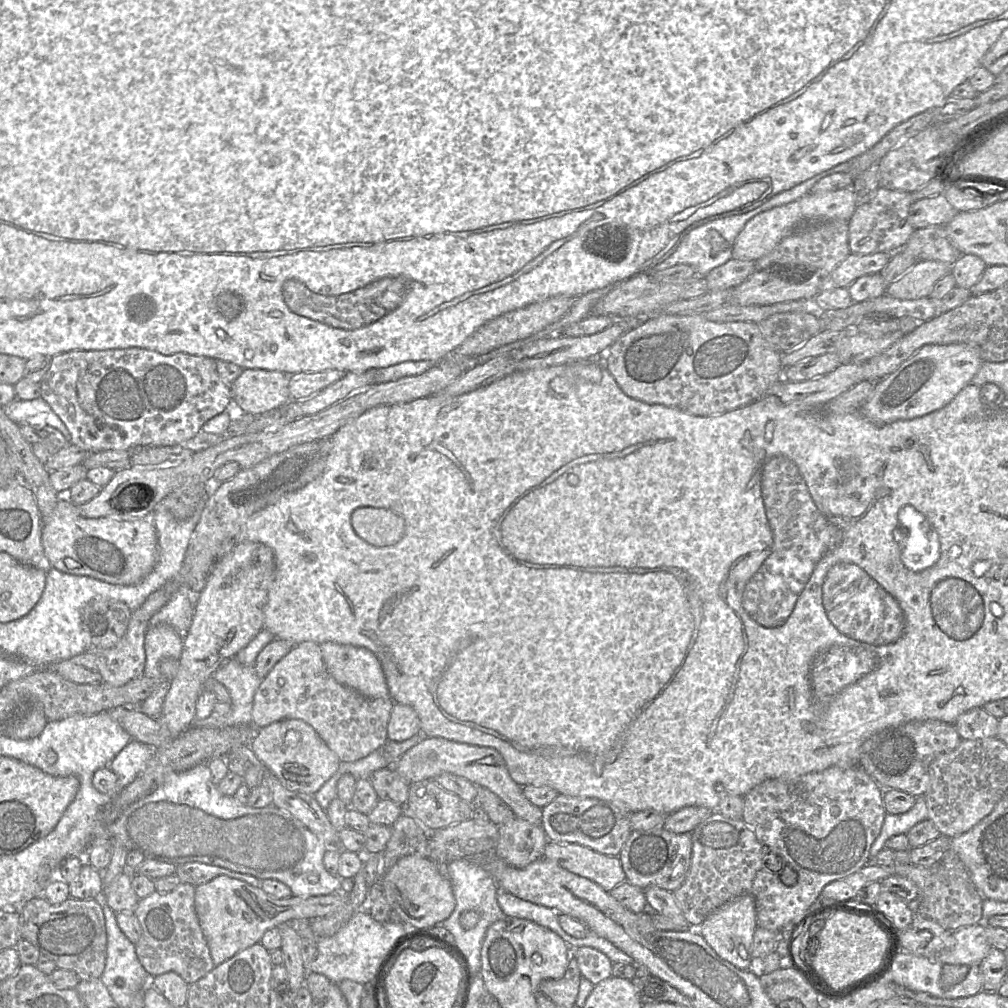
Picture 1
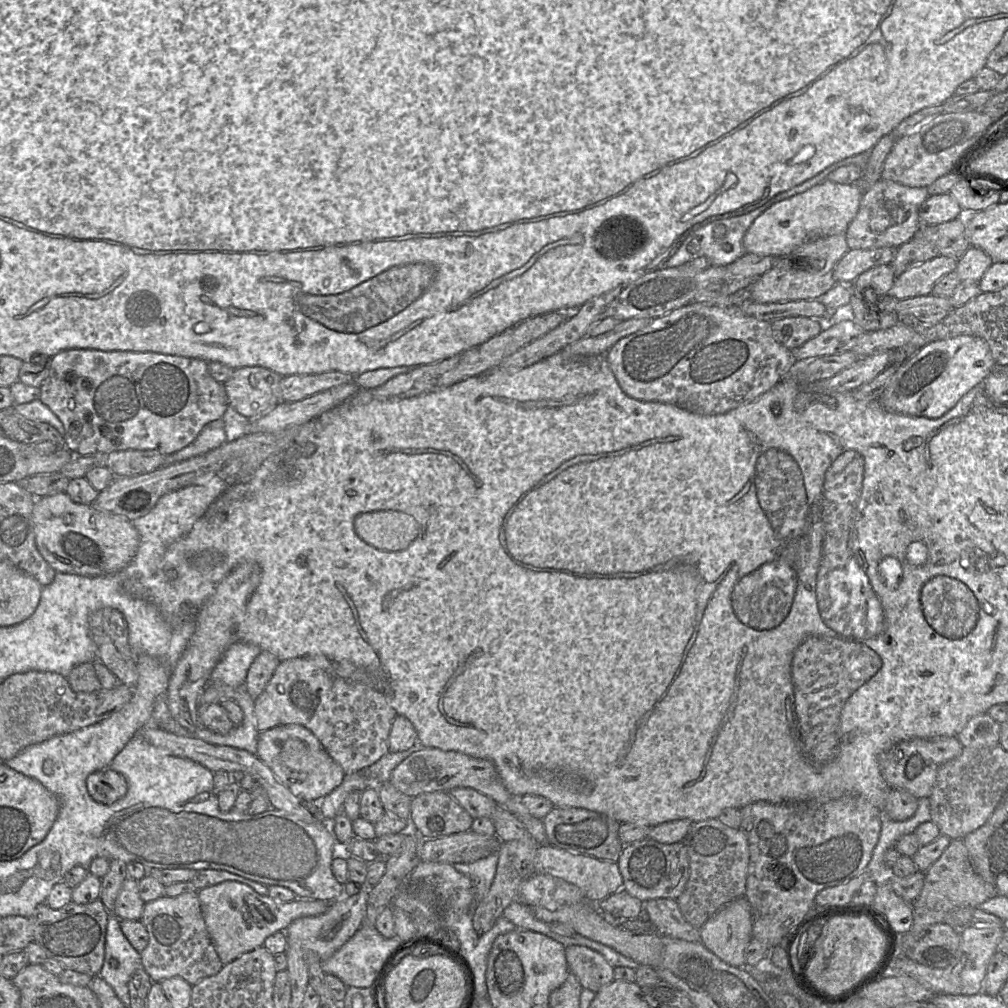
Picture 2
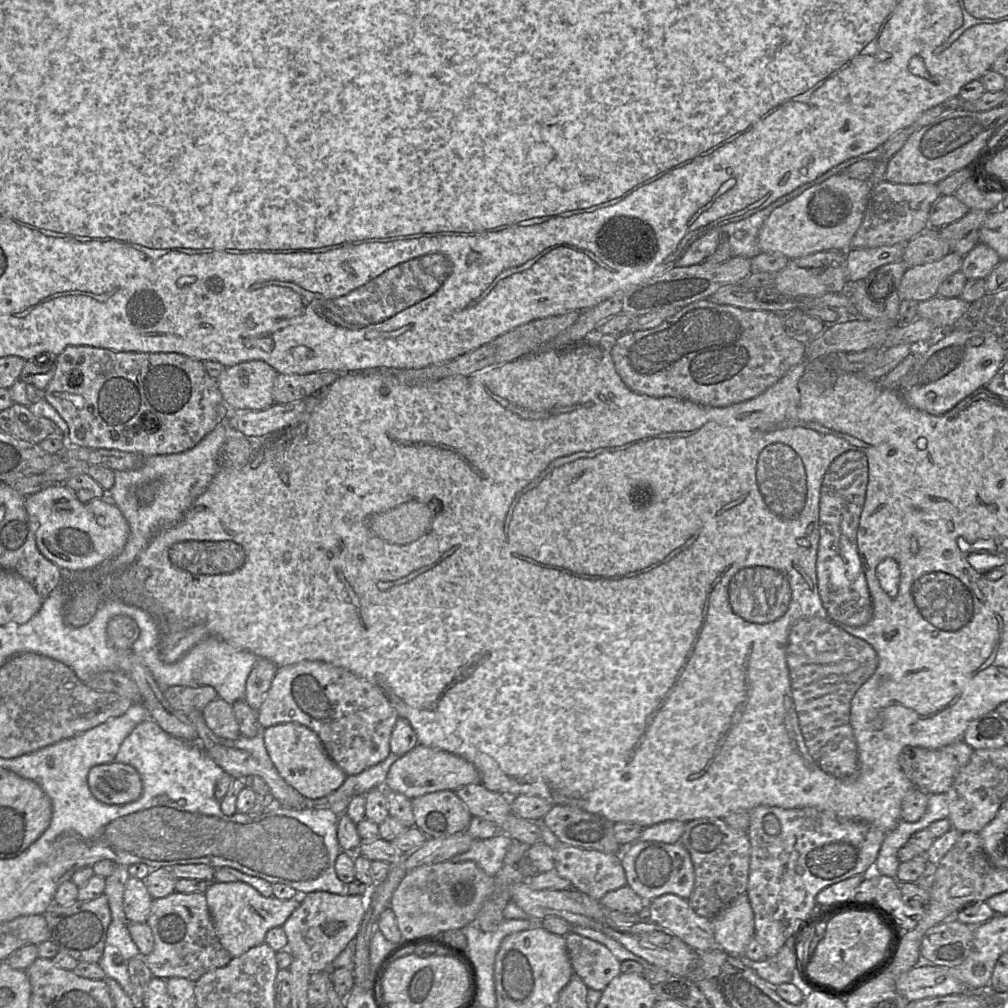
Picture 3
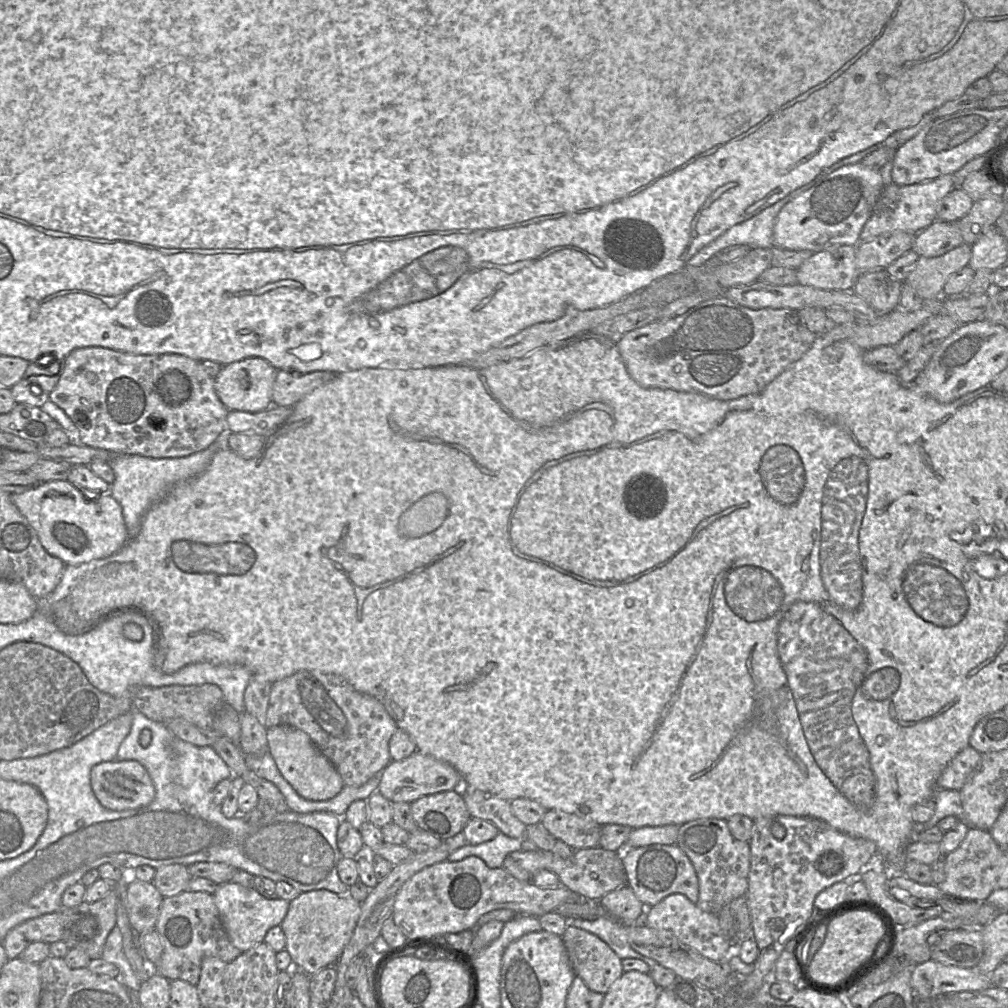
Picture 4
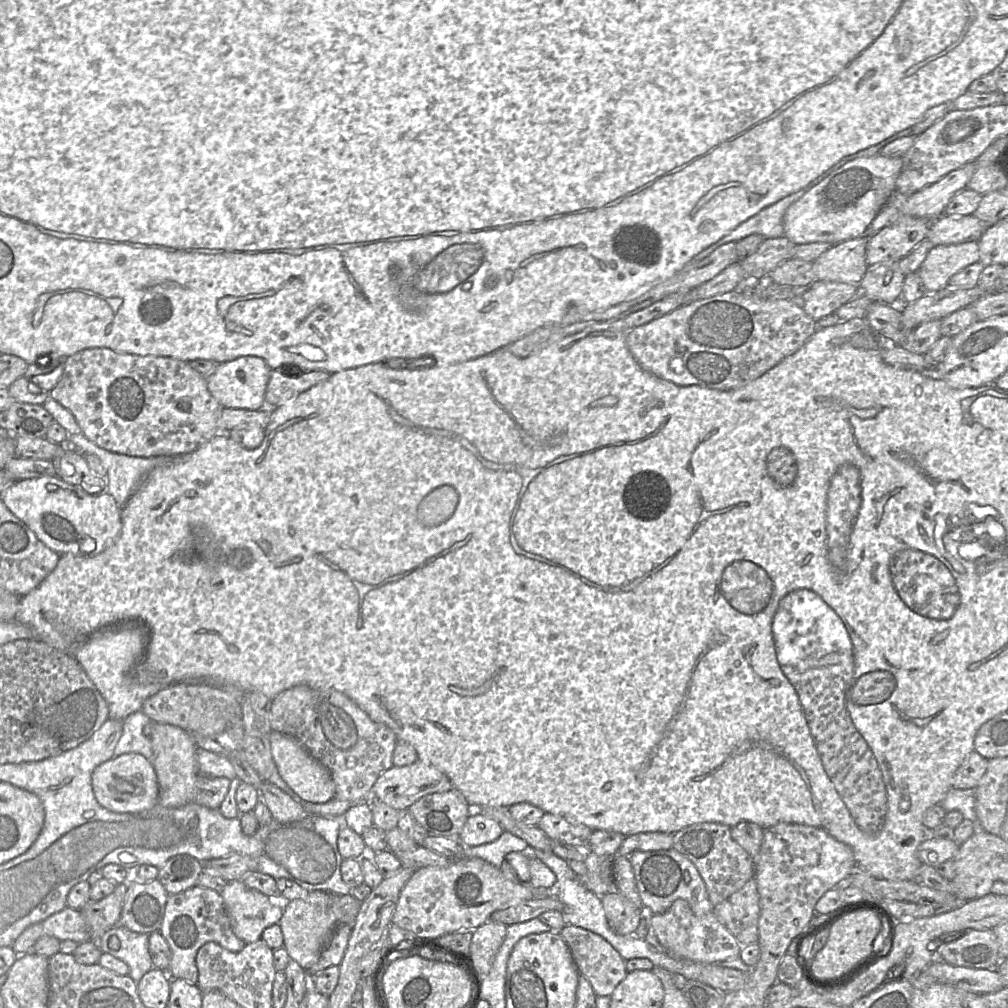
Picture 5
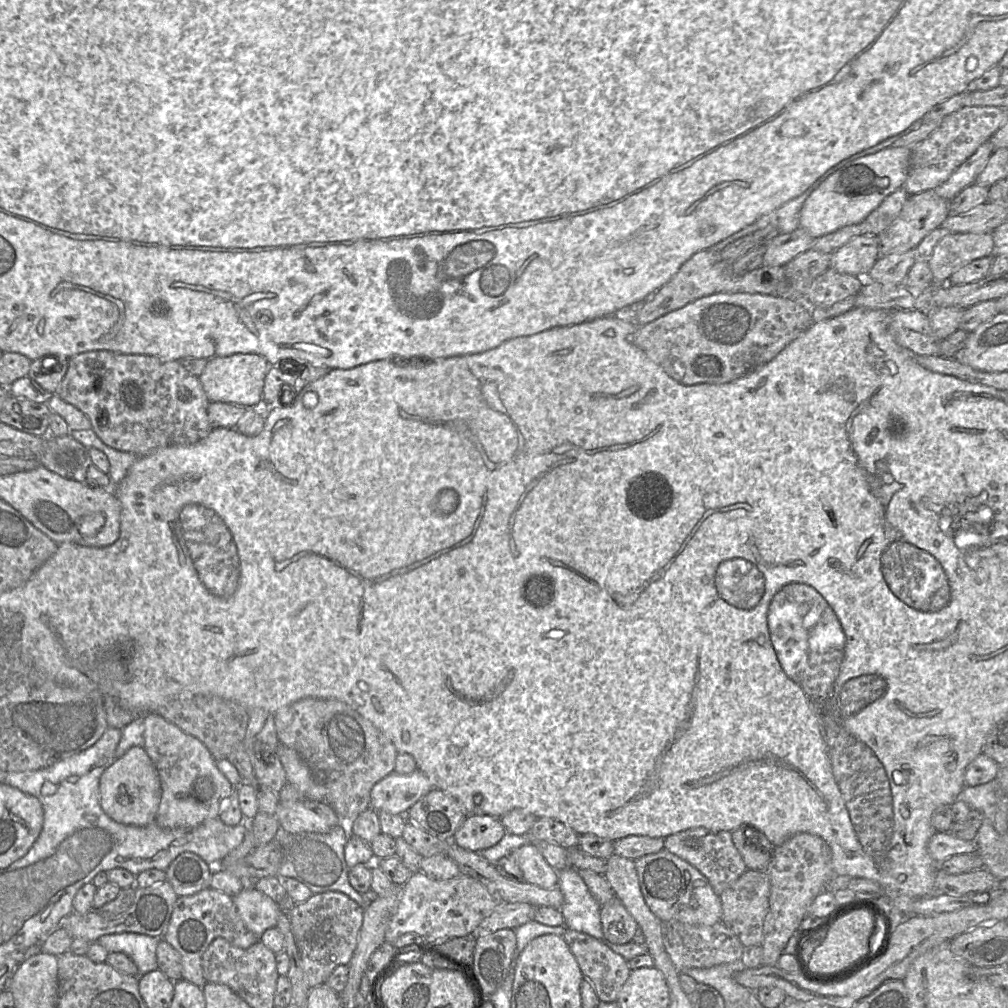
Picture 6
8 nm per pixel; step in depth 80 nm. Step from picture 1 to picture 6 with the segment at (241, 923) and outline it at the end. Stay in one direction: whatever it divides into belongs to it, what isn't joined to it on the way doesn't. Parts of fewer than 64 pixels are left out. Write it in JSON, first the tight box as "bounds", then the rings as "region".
{"bounds":[232,885,281,940],"region":[[[246,885],[232,899],[246,928],[259,940],[267,929],[276,927],[281,908],[263,892]]]}

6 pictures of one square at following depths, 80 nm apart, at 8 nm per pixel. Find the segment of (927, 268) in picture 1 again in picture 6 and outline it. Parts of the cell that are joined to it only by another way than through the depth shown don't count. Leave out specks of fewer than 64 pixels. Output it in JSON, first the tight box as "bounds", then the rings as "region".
{"bounds":[927,233,994,286],"region":[[[947,233],[934,247],[927,260],[933,274],[933,284],[942,286],[948,283],[950,276],[973,260],[993,256],[994,241],[991,233]]]}

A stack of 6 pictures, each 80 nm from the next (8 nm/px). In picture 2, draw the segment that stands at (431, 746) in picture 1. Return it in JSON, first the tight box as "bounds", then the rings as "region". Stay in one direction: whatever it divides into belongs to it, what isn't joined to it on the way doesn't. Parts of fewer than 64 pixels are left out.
{"bounds":[389,747,549,845],"region":[[[422,747],[393,769],[389,782],[396,789],[411,798],[426,792],[448,792],[457,787],[475,789],[512,813],[523,824],[538,845],[549,845],[542,820],[533,817],[522,804],[520,798],[506,789],[494,764],[490,760],[474,758],[456,751],[443,751],[438,748]]]}

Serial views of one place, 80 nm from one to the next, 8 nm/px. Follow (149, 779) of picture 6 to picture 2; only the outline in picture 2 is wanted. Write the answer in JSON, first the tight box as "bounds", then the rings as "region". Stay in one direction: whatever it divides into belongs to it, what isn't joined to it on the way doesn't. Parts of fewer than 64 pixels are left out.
{"bounds":[86,768,128,805],"region":[[[111,768],[92,772],[87,777],[86,786],[90,796],[105,805],[123,798],[128,791],[125,777]]]}

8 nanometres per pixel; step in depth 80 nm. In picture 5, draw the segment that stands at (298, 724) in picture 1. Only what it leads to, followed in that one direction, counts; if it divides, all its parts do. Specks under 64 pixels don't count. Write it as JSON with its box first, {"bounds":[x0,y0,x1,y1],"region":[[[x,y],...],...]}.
{"bounds":[269,730,335,803],"region":[[[272,730],[269,740],[272,757],[280,776],[302,800],[326,803],[335,797],[335,784],[330,771],[314,759],[296,739]]]}

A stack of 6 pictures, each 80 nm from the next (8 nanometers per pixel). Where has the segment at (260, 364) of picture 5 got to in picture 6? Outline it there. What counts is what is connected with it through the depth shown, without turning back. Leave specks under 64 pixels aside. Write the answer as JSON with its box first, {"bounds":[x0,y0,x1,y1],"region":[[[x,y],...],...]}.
{"bounds":[199,353,270,408],"region":[[[235,353],[229,356],[207,359],[199,376],[210,401],[231,403],[247,408],[262,408],[263,386],[270,364],[256,353]]]}

